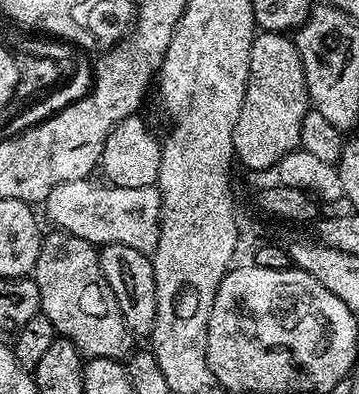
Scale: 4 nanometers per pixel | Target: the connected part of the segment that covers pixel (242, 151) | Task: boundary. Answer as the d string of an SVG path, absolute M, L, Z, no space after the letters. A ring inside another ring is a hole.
M259 32L255 36L250 52L250 70L246 80L244 107L240 111L238 126L234 132L234 156L250 169L273 170L283 157L294 152L300 145L300 127L304 123L304 115L312 108L310 96L306 90L304 67L293 40L284 33Z

